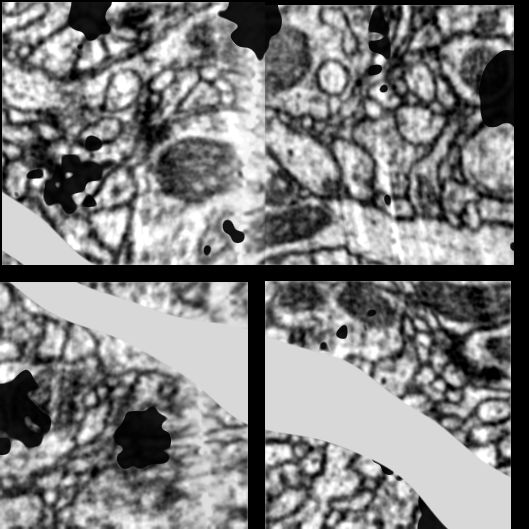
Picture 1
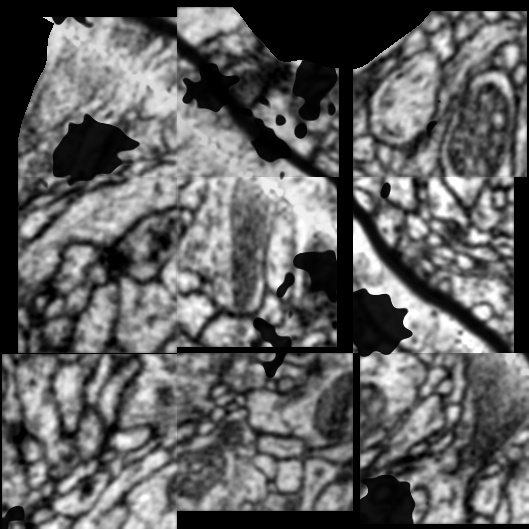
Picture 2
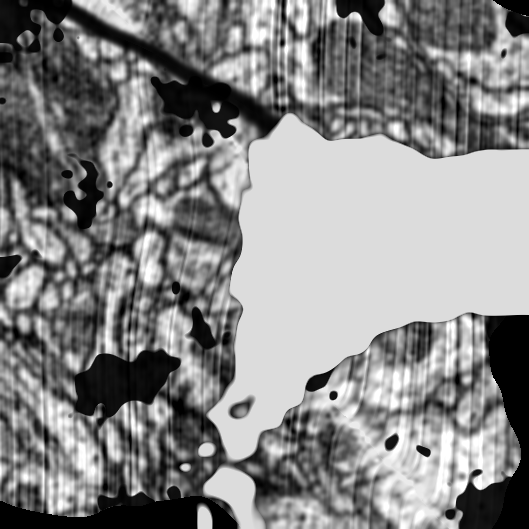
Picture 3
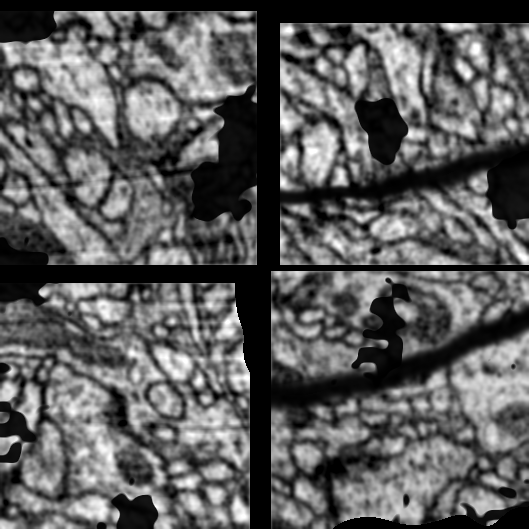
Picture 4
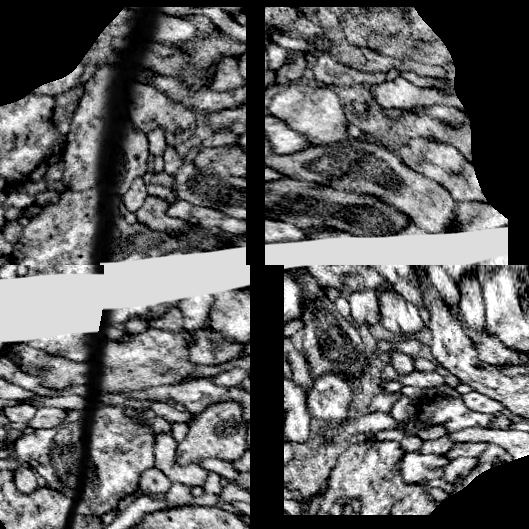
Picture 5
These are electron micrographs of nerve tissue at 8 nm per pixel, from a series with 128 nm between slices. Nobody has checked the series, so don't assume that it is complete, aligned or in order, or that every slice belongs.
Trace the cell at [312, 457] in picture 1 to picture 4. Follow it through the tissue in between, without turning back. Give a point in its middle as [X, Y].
[439, 146]

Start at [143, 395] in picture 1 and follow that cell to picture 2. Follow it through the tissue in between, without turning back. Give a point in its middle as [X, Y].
[235, 340]

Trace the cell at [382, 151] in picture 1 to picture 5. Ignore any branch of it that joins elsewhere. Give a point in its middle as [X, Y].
[396, 314]

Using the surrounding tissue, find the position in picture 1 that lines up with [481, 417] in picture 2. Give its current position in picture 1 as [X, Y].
[187, 54]

